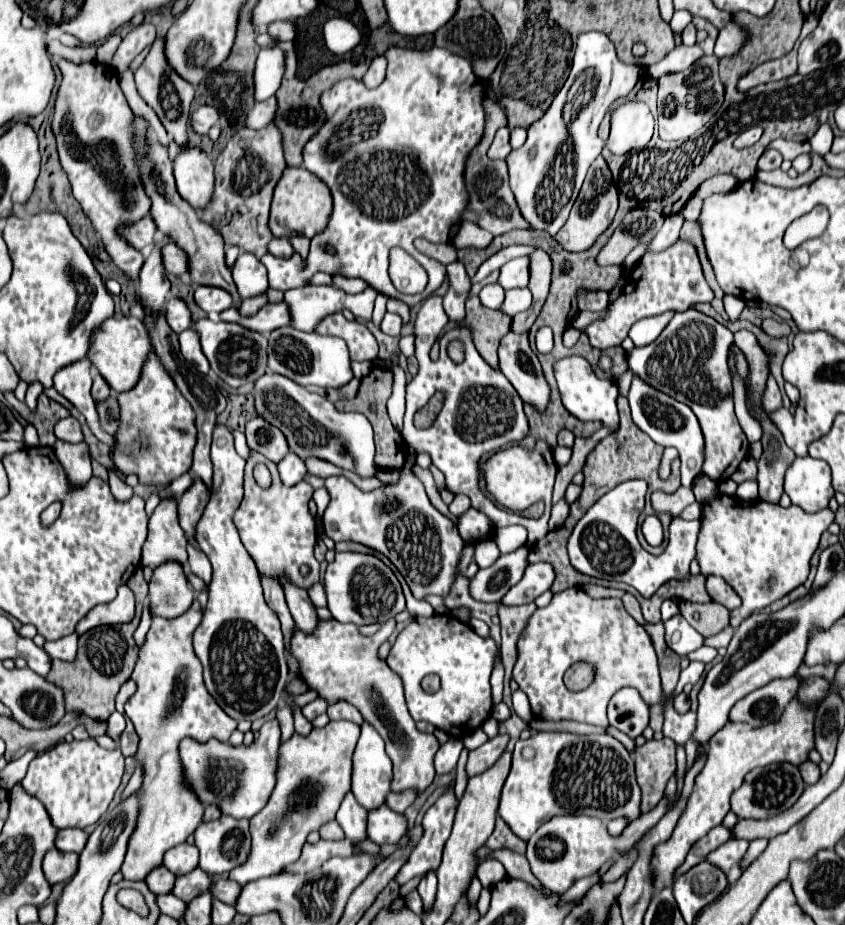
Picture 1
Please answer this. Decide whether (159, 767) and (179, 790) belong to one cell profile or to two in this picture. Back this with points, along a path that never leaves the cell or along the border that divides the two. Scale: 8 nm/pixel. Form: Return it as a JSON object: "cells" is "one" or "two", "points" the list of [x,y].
{"cells":"one","points":[[170,777]]}

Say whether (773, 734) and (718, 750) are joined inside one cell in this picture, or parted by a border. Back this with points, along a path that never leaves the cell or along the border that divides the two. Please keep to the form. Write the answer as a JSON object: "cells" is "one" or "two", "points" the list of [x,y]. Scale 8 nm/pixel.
{"cells":"one","points":[[748,751]]}

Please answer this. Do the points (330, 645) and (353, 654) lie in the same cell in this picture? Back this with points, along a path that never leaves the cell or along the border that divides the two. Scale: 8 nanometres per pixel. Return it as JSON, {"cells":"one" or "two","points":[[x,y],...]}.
{"cells":"one","points":[[342,649]]}

